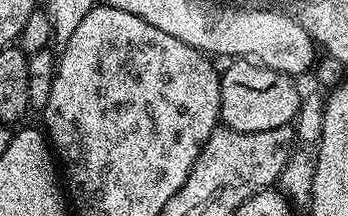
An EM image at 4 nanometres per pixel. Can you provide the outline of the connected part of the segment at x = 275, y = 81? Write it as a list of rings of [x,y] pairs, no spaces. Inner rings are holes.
[[[234,59],[227,65],[230,66],[220,73],[220,121],[225,128],[235,129],[237,133],[272,131],[290,125],[297,118],[298,108],[302,106],[302,93],[295,78],[249,59]]]

